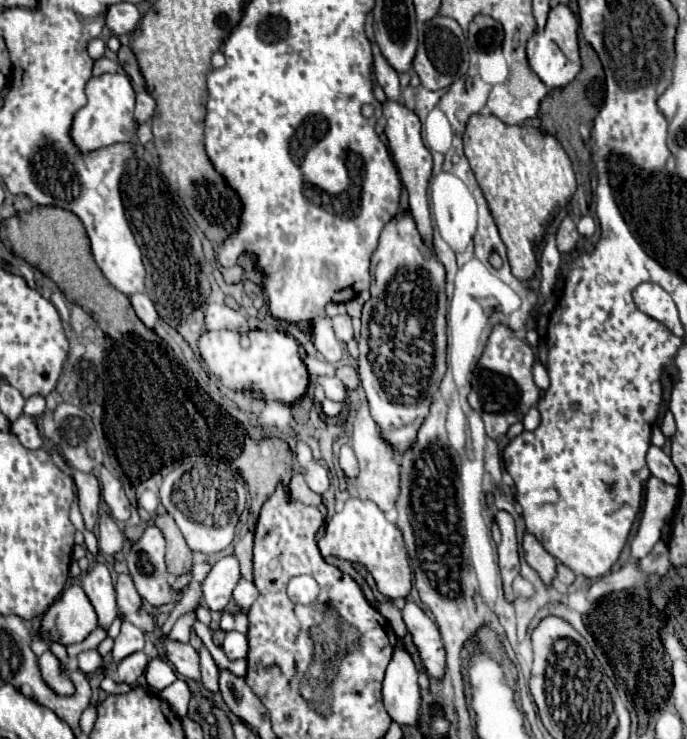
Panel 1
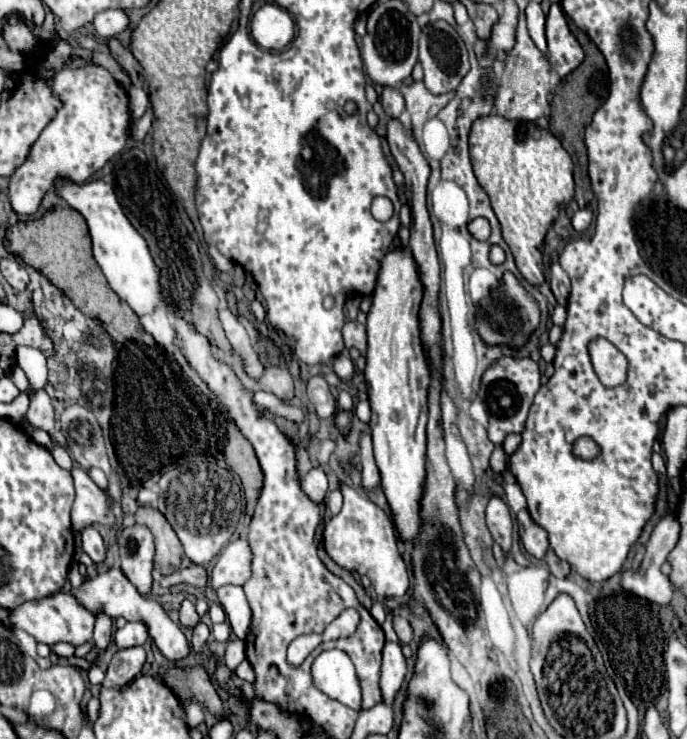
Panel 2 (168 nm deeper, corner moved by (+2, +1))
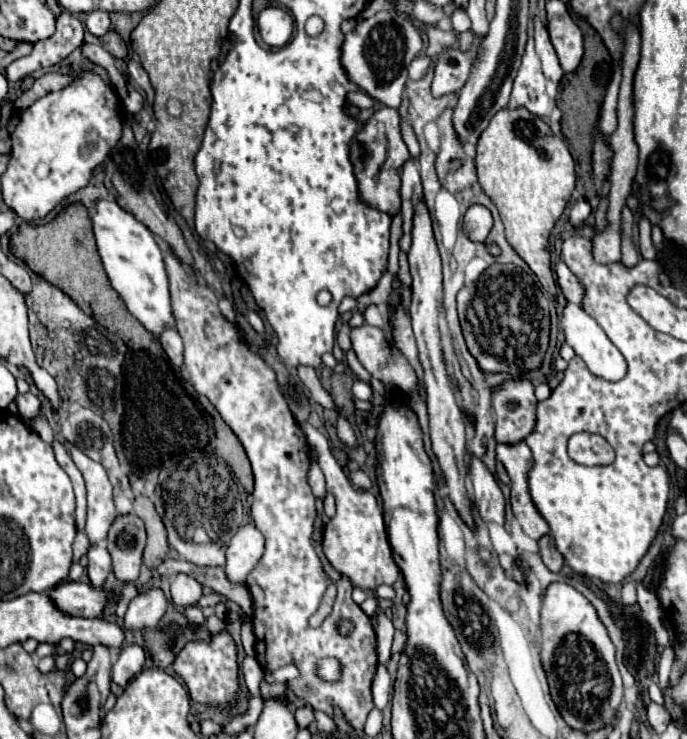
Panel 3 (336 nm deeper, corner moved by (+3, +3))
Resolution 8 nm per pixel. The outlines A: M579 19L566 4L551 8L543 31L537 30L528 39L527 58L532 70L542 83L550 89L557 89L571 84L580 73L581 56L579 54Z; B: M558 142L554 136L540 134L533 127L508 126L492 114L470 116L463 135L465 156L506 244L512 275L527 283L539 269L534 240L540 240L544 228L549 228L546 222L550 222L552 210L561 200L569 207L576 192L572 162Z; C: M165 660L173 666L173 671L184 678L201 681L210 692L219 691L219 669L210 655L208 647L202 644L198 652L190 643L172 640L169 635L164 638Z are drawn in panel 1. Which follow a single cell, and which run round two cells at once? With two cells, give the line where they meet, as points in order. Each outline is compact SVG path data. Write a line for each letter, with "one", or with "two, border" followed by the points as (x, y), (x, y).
A: one
B: one
C: two, border (198, 652), (199, 666), (201, 680)

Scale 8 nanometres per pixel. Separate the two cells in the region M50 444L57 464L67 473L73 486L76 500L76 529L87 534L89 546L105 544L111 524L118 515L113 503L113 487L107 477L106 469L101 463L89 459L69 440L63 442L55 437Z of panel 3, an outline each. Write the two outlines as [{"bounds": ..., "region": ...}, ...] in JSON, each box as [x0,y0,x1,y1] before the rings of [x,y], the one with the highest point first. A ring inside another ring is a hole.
[{"bounds":[50,437,87,531],"region":[[[57,437],[54,438],[53,443],[50,443],[55,460],[57,464],[67,473],[70,481],[73,486],[75,500],[76,500],[76,529],[78,531],[85,530],[86,524],[86,510],[87,510],[87,501],[86,501],[86,485],[85,480],[83,480],[83,474],[75,466],[73,458],[68,452],[68,448],[65,446],[63,440],[58,440]]]},{"bounds":[65,440,118,546],"region":[[[69,440],[65,446],[85,480],[87,510],[84,532],[89,538],[89,546],[105,544],[111,524],[118,515],[107,471],[101,463],[89,459]]]}]

